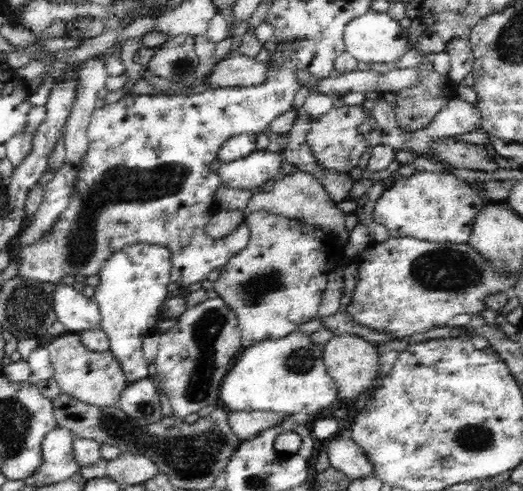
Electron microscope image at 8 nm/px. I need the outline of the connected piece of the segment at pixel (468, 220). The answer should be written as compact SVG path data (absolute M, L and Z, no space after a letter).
M417 171L386 188L377 199L372 213L374 221L385 226L391 237L465 244L470 240L475 215L486 204L487 201L474 192L472 184L451 173Z

